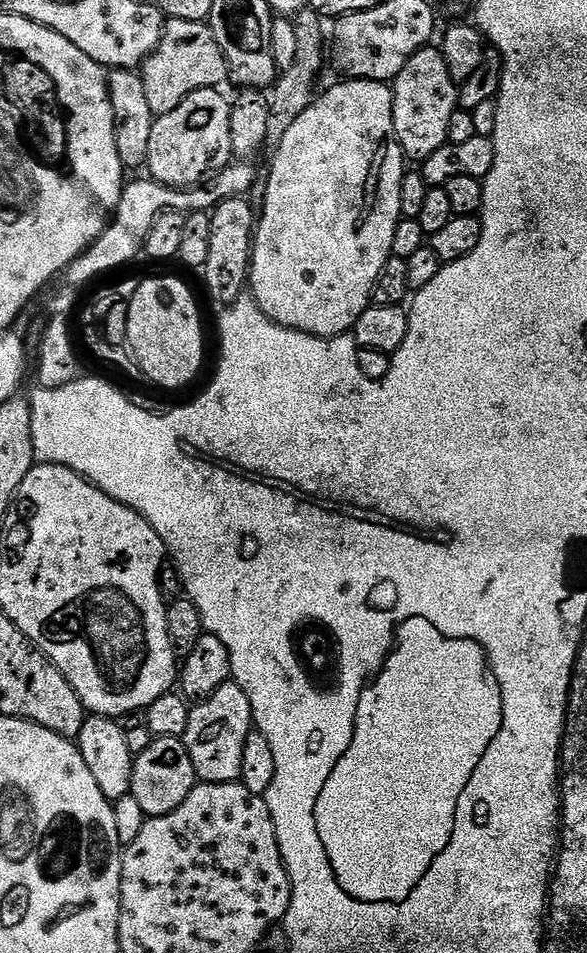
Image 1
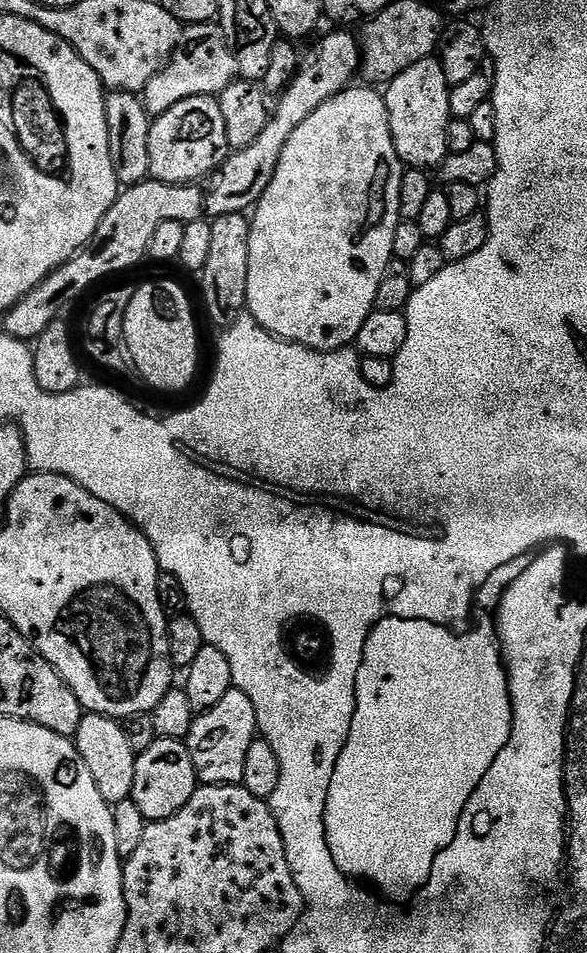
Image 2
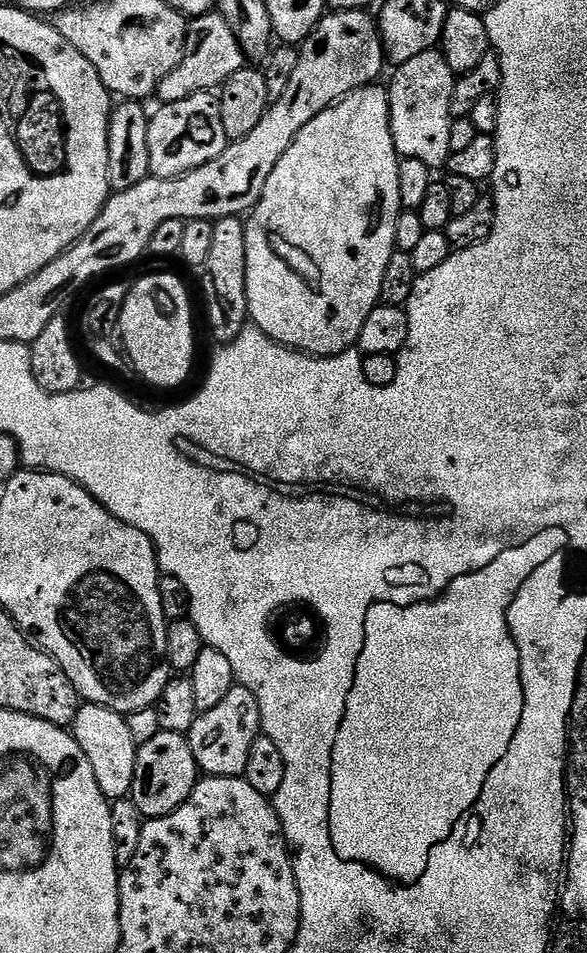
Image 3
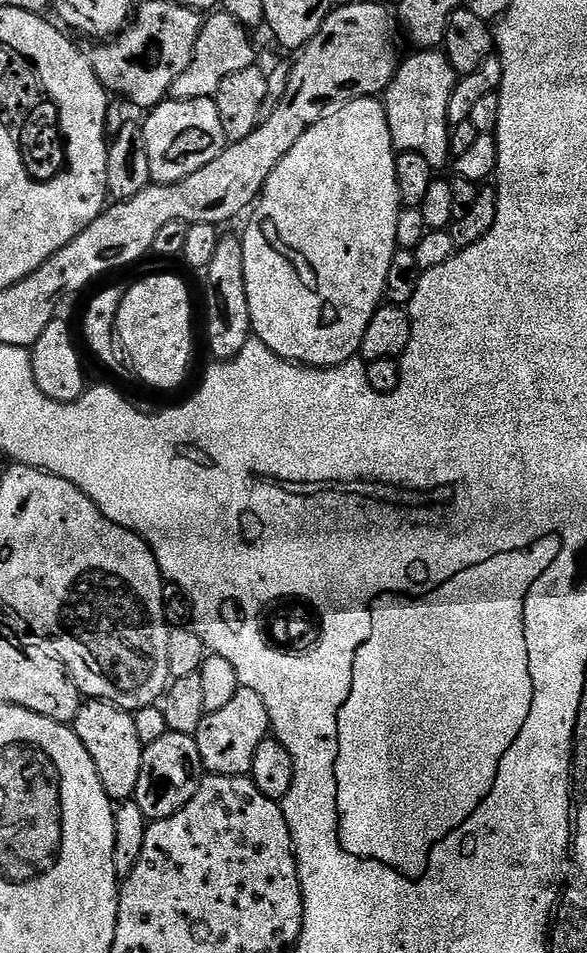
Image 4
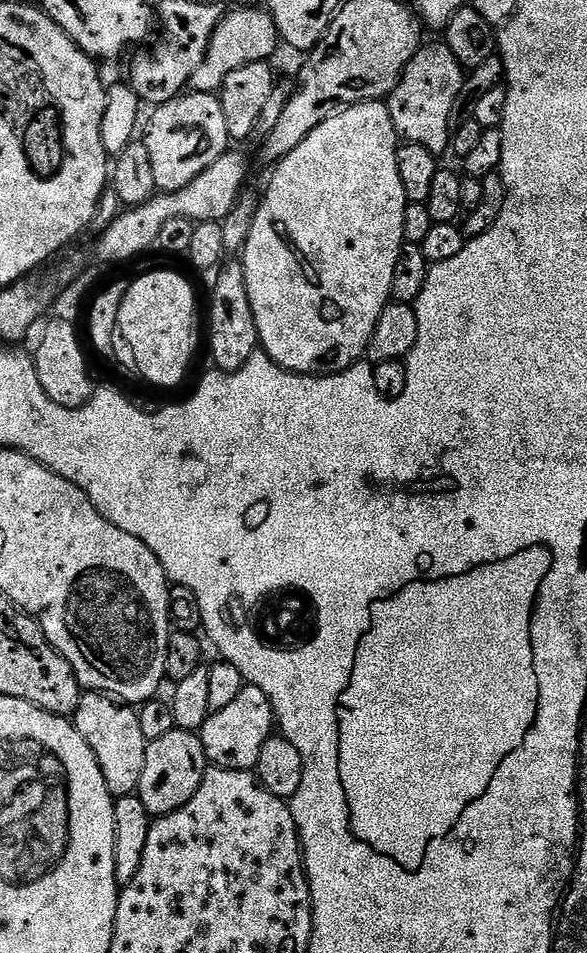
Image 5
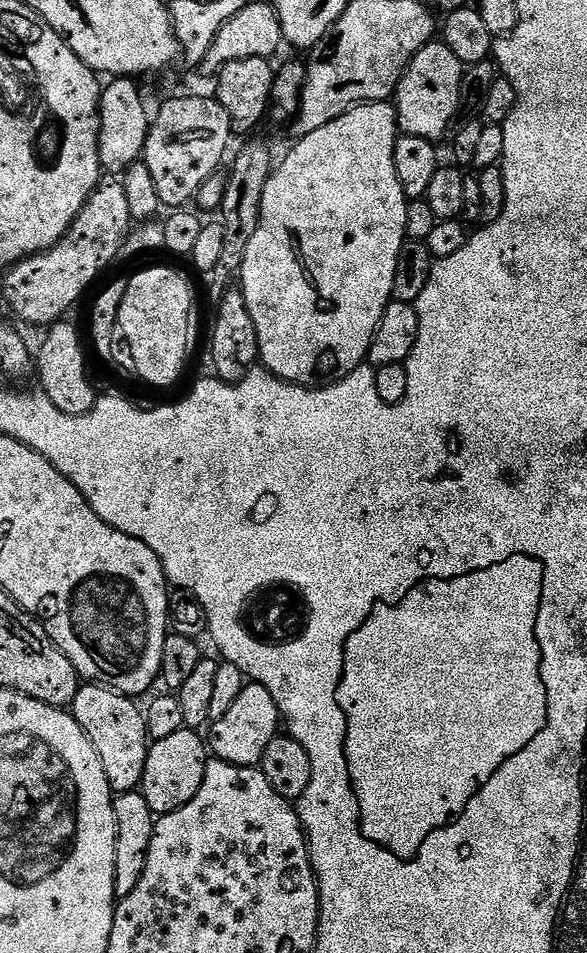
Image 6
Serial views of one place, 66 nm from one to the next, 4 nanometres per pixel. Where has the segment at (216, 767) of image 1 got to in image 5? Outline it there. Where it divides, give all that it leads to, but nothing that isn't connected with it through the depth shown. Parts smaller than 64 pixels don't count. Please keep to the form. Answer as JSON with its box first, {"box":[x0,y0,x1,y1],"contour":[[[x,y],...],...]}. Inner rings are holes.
{"box":[199,686,274,772],"contour":[[[246,686],[230,706],[225,706],[223,710],[211,713],[208,721],[199,730],[200,741],[208,755],[209,765],[218,768],[229,768],[239,772],[252,772],[258,762],[258,754],[262,754],[262,746],[268,741],[269,736],[274,732],[274,713],[270,706],[270,698],[262,694],[262,690]]]}

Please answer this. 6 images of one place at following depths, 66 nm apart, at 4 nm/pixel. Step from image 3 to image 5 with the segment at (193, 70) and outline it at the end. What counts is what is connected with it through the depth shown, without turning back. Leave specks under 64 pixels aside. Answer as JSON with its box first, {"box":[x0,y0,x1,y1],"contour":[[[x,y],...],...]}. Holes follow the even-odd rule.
{"box":[191,8,278,93],"contour":[[[236,8],[225,11],[218,22],[214,34],[210,38],[210,46],[206,50],[206,58],[202,66],[192,76],[191,87],[197,92],[219,93],[222,82],[226,82],[229,74],[234,74],[247,64],[268,62],[273,58],[278,45],[276,27],[267,11],[256,8]],[[260,11],[260,12],[259,12]]]}

